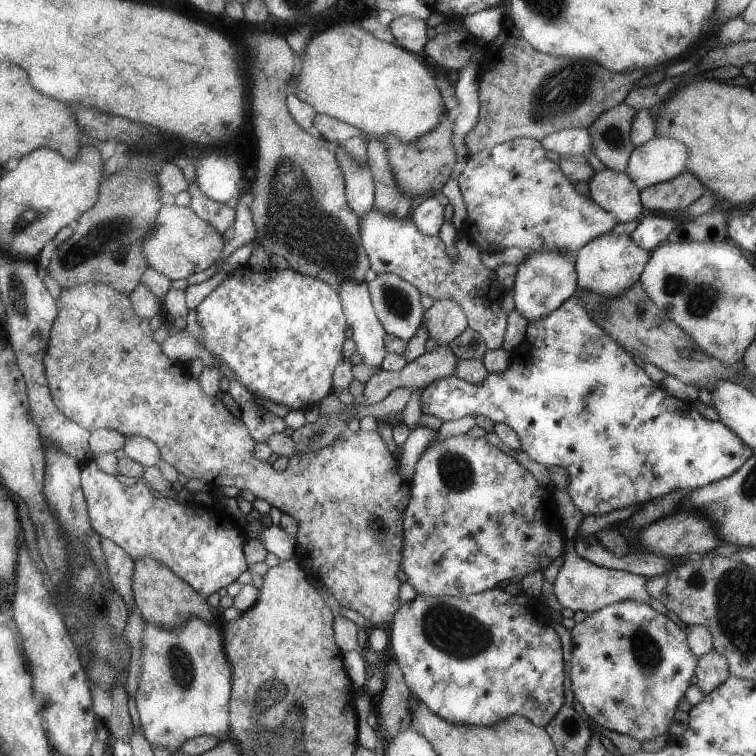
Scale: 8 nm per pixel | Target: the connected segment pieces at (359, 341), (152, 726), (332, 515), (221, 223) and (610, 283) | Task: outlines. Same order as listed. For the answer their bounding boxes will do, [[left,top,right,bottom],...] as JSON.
[[338,280,388,370],[135,616,232,754],[46,284,411,627],[188,182,235,234],[575,232,651,298]]

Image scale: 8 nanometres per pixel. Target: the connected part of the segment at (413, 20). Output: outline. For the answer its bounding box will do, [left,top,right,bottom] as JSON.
[390,15,432,55]

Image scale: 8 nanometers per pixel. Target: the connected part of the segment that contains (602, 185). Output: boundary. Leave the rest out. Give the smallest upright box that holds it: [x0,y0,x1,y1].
[588,167,644,223]

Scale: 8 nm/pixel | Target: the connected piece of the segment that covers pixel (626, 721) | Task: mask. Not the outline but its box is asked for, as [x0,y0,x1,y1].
[570,600,698,743]

